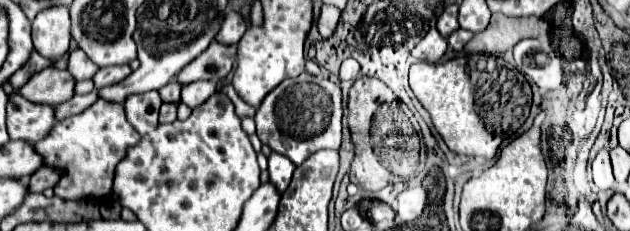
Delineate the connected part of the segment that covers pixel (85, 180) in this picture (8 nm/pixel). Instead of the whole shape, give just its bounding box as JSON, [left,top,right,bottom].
[34,98,140,200]

